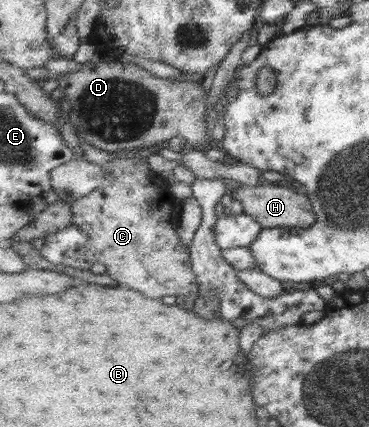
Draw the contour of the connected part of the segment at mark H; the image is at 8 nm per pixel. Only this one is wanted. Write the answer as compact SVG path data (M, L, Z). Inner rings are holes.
M241 185L236 189L235 199L242 205L242 213L251 216L264 228L309 228L318 221L308 193L286 186Z

